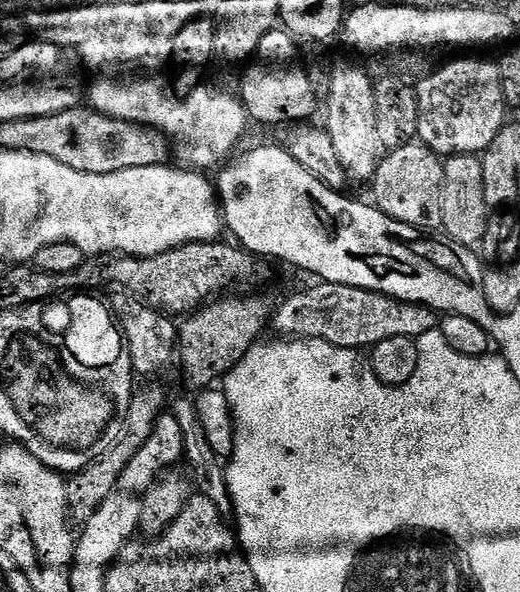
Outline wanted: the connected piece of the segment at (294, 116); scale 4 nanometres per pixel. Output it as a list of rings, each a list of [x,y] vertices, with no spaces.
[[[276,30],[265,34],[259,43],[257,58],[246,65],[247,73],[243,76],[241,99],[248,117],[259,124],[286,125],[288,122],[307,122],[317,108],[313,86],[308,73],[302,68],[286,68],[285,65],[295,56],[297,40],[286,30]]]

